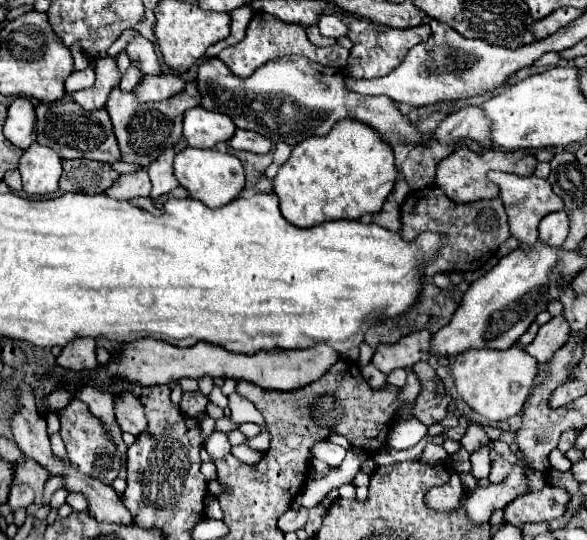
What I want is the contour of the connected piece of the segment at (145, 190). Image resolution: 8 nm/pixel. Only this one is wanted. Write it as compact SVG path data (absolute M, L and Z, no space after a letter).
M139 170L133 174L121 174L111 188L105 190L107 196L115 200L131 200L131 198L149 198L151 196L151 180L147 170Z

